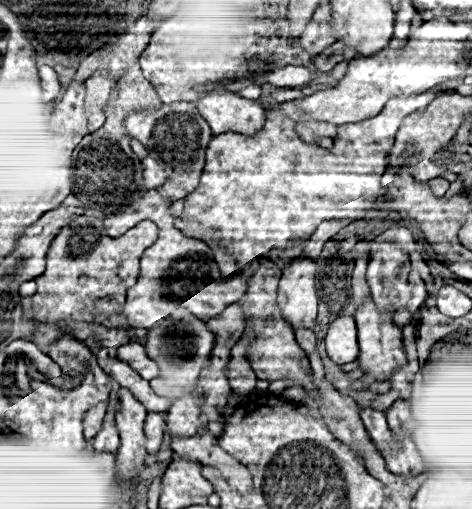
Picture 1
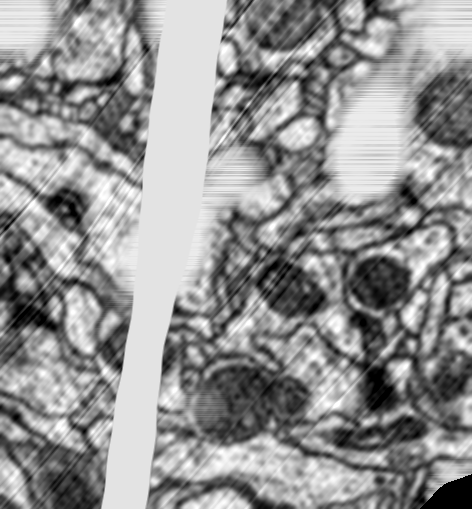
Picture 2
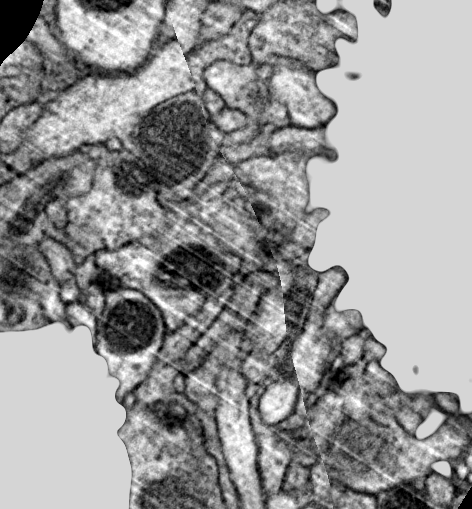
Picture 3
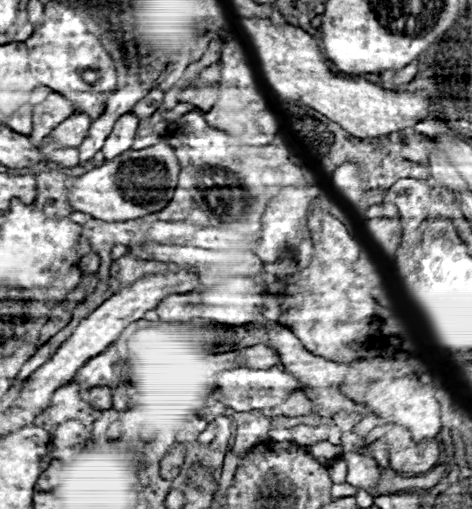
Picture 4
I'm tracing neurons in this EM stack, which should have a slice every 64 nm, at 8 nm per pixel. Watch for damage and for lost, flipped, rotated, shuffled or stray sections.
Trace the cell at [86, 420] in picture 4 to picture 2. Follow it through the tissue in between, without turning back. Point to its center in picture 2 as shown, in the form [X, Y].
[373, 42]

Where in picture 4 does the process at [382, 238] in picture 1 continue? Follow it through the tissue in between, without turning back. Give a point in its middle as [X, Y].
[297, 405]

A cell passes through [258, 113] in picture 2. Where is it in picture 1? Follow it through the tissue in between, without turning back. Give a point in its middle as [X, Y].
[382, 352]

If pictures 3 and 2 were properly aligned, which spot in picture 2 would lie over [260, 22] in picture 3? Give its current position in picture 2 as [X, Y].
[70, 408]

